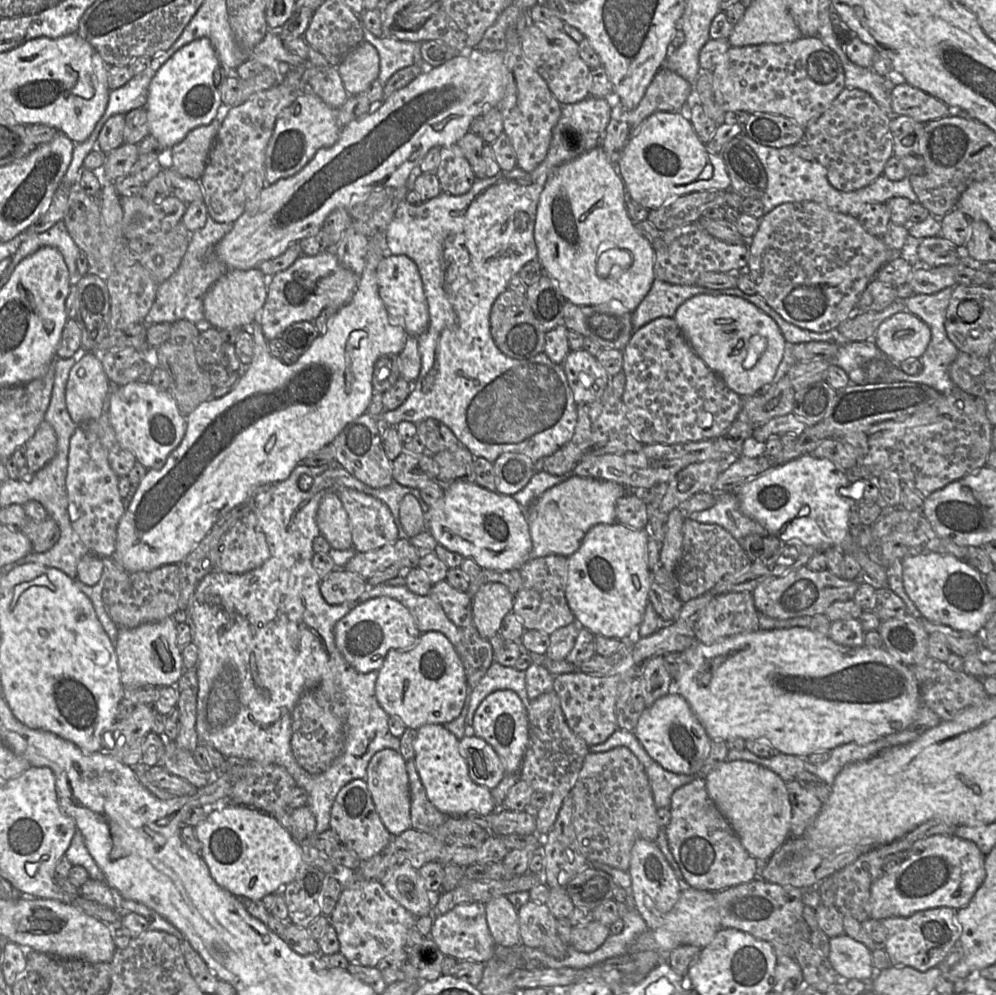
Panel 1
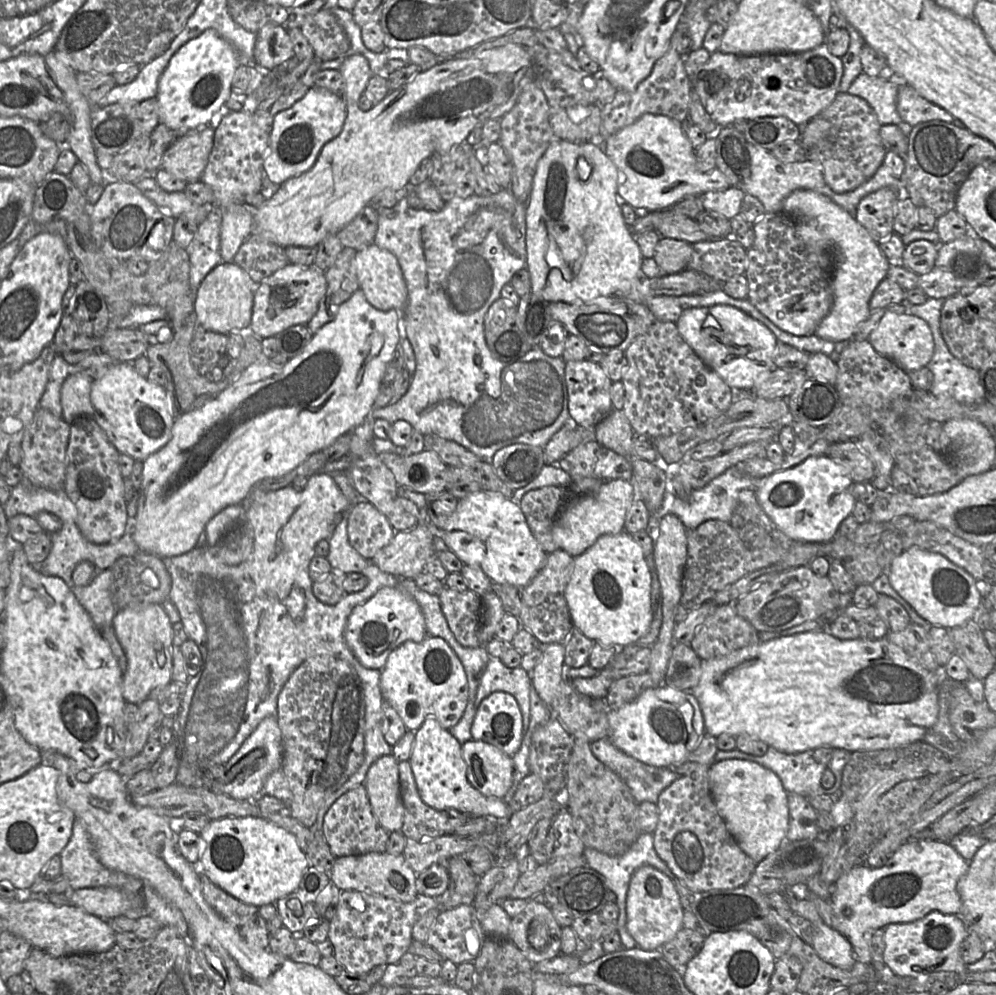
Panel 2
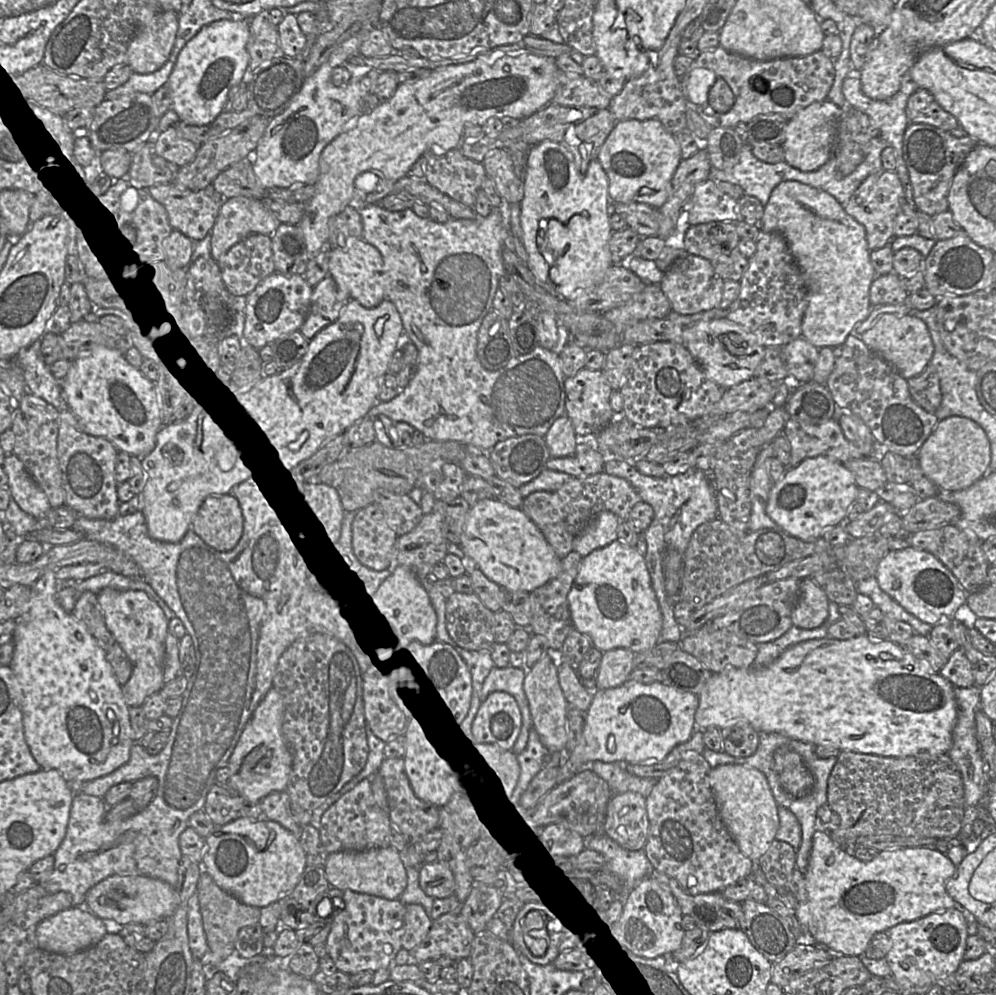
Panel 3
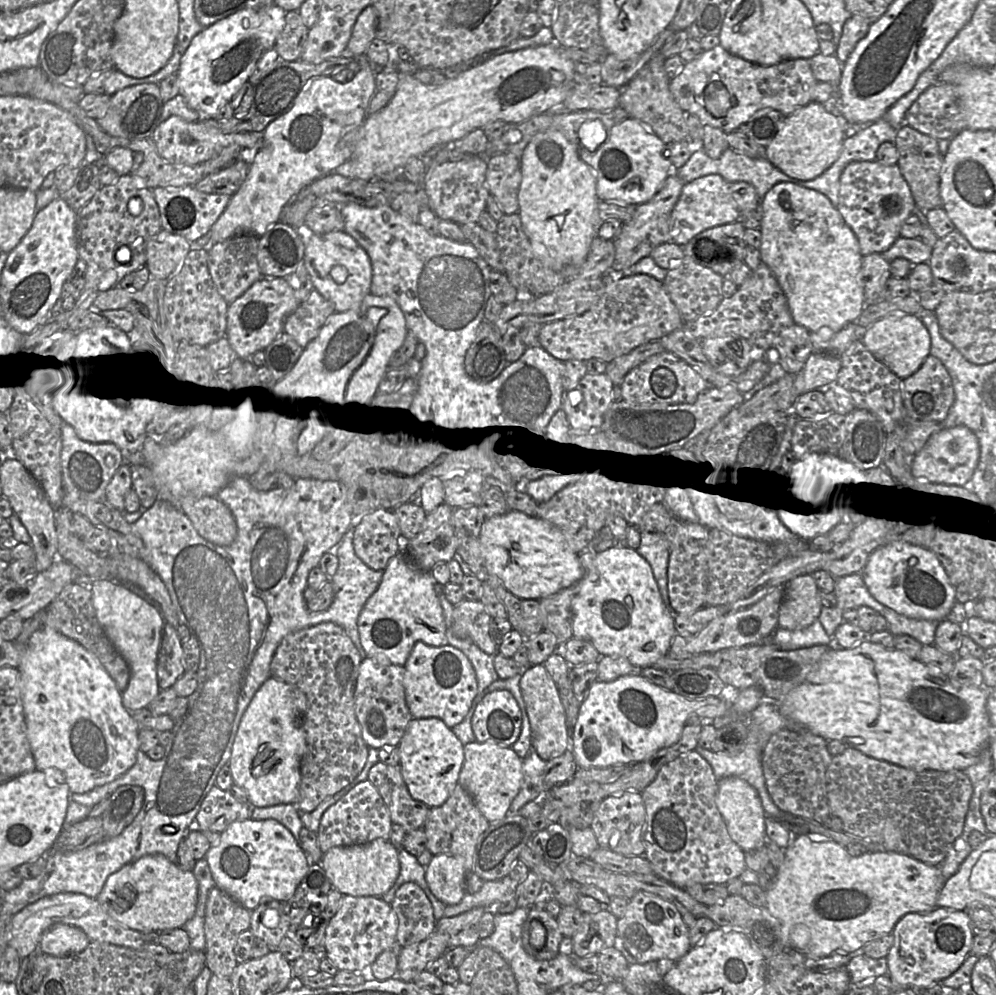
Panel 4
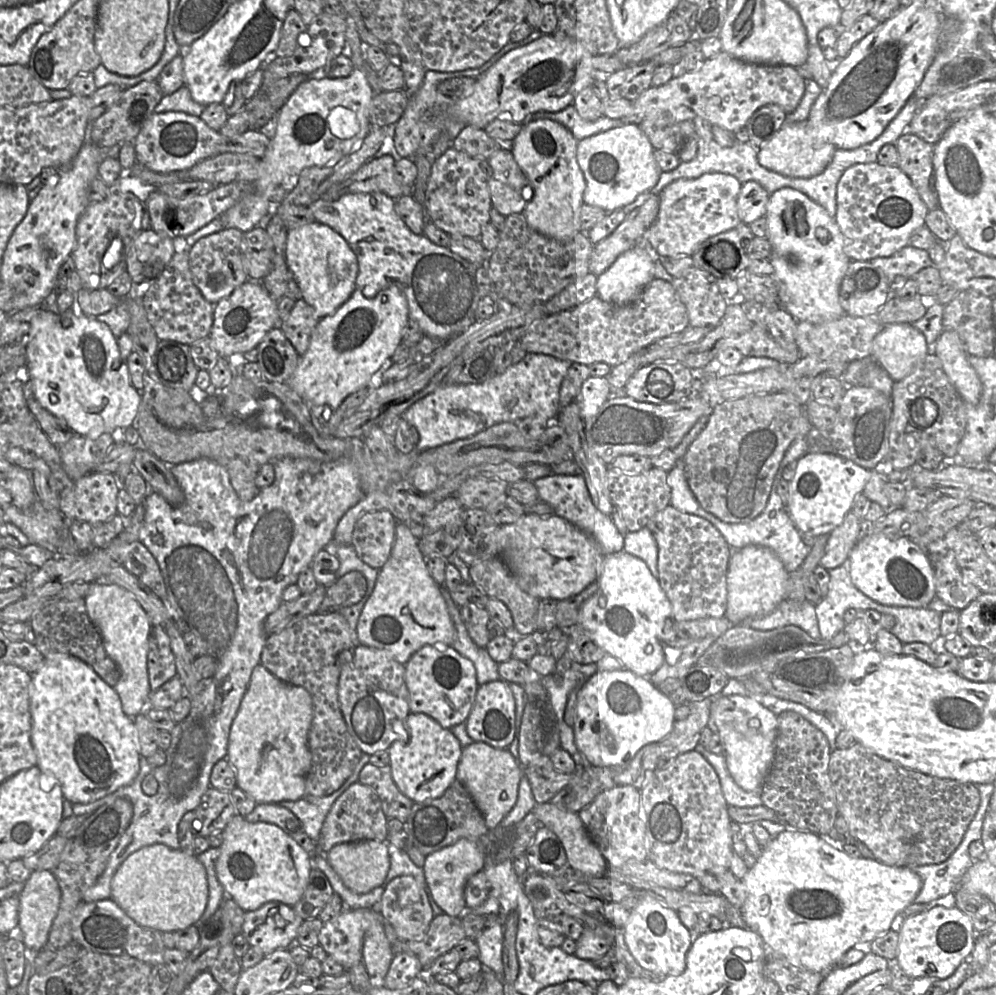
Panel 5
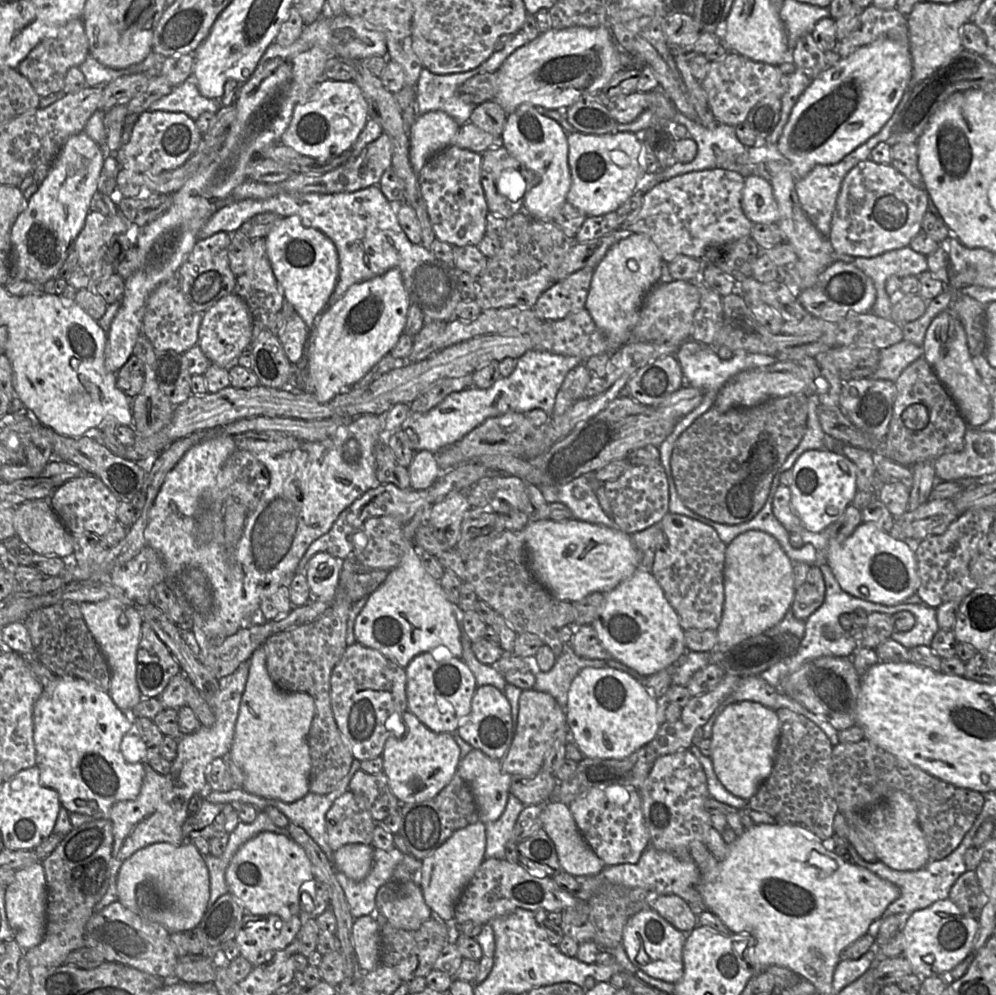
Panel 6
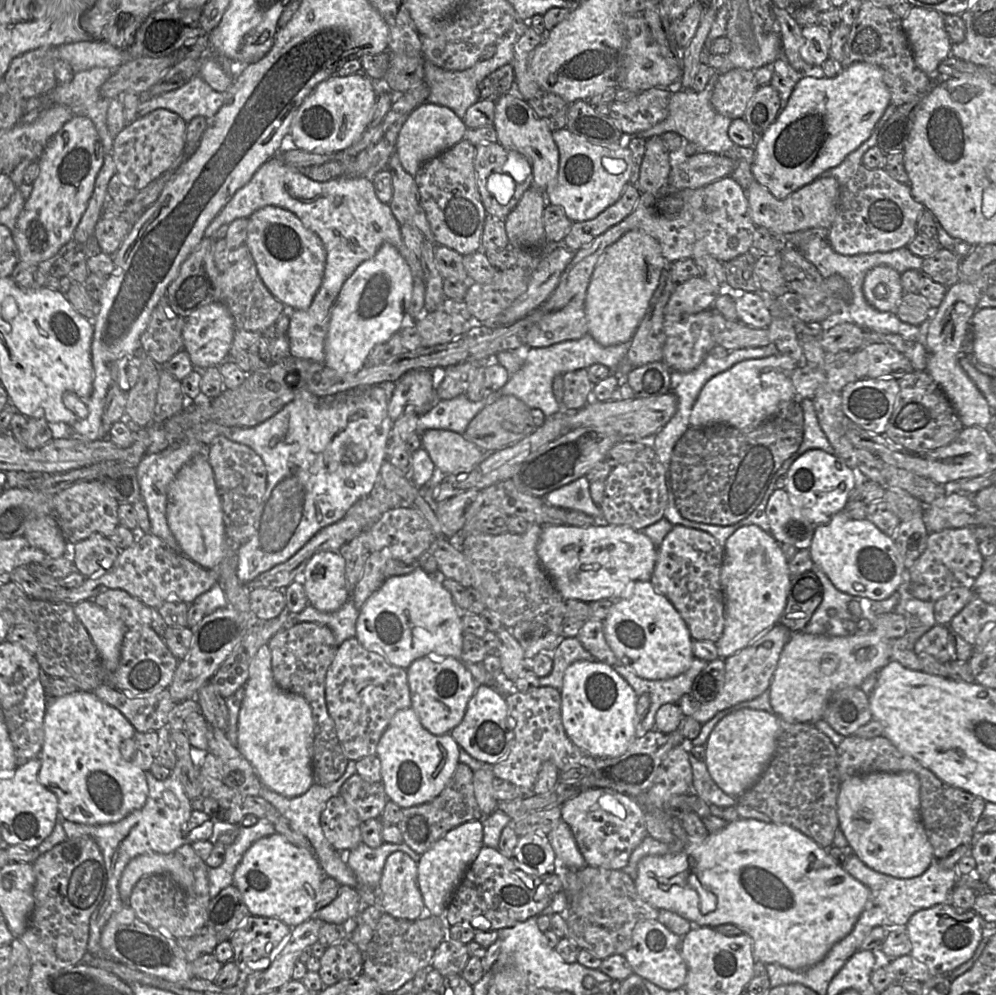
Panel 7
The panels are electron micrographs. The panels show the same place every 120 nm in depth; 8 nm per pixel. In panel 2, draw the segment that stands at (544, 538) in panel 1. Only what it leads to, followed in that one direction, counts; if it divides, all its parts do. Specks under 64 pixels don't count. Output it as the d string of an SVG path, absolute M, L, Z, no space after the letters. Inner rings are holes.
M623 479L604 481L594 493L570 497L552 526L552 536L558 549L575 558L590 548L600 536L621 533L625 530L626 513L633 500L632 485Z

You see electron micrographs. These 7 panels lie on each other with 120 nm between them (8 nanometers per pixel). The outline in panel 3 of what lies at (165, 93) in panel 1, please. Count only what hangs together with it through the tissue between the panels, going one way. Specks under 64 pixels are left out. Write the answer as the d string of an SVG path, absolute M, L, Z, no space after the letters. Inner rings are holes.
M224 19L210 23L189 40L180 51L166 85L171 94L171 109L176 112L180 122L203 126L208 125L222 113L229 90L245 81L249 72L247 44L250 38L249 19Z

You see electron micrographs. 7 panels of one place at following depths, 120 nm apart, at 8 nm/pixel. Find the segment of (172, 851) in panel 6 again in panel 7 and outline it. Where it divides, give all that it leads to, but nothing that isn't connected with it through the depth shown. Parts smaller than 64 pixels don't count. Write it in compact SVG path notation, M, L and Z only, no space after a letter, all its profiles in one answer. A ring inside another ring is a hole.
M176 852L168 854L146 853L133 858L125 867L119 884L119 892L128 905L132 891L144 876L166 874L182 875L185 868L183 859Z

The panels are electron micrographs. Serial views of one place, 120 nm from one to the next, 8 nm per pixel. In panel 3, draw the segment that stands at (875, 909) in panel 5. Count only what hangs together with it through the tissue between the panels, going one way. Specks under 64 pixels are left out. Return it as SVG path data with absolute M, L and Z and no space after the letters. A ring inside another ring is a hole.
M816 831L813 835L809 862L804 872L807 899L798 904L795 915L806 928L814 943L827 948L834 954L847 956L864 955L874 934L888 931L902 922L914 921L937 911L956 908L963 914L969 934L978 934L978 921L975 916L954 901L946 891L946 883L957 871L957 867L946 854L930 847L903 847L888 849L869 862L843 851L829 836L829 833Z

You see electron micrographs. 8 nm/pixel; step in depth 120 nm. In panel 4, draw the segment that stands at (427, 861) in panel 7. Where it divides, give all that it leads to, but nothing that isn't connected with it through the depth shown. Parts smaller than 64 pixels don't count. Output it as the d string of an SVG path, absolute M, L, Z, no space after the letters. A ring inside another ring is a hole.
M437 854L425 868L425 879L434 896L442 903L456 905L466 893L467 872L463 859L450 854Z

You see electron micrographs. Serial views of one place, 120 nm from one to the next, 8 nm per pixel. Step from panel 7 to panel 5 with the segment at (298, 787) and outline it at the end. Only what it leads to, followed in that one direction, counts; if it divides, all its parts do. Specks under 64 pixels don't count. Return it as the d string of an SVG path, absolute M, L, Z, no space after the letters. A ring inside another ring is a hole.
M262 663L253 669L248 688L230 729L227 759L236 772L237 787L257 804L304 798L306 776L311 768L308 735L312 719L313 701L304 687L278 679Z

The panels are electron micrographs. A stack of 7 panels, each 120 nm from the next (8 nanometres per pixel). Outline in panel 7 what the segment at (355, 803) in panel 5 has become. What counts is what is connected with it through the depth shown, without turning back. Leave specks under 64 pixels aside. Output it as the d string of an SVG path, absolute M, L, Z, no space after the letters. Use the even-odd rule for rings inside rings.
M340 795L331 797L320 818L326 839L337 851L350 851L362 842L362 820Z

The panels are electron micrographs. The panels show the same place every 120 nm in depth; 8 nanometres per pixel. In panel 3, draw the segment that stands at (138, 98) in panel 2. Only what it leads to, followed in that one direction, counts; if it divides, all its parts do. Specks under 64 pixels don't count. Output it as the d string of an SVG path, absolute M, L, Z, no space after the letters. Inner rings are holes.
M174 52L164 65L149 74L132 73L121 86L105 92L104 100L114 100L135 92L152 95L157 89L165 85L173 70L179 53Z

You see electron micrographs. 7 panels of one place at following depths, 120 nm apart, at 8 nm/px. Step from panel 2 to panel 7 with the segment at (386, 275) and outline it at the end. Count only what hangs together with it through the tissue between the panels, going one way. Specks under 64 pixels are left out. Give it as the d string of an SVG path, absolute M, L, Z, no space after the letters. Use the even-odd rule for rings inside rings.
M265 206L248 219L244 245L249 249L265 286L288 310L309 308L325 270L326 251L321 239L294 213L281 207Z

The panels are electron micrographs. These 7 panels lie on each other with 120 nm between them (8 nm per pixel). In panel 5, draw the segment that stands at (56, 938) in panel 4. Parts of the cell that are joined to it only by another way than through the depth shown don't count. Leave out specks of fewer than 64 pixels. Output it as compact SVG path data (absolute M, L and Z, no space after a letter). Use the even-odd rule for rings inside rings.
M52 870L32 871L20 894L18 927L27 948L40 951L48 943L61 902L61 889Z

